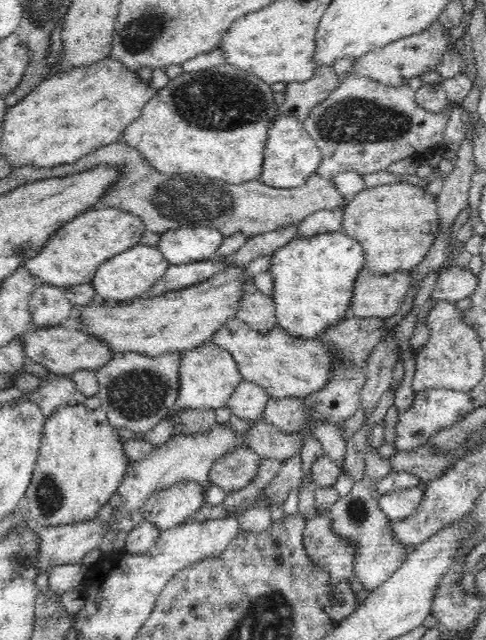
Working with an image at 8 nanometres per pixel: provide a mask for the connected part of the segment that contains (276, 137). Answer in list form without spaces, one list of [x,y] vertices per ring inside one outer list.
[[[281,114],[269,125],[269,139],[265,141],[263,169],[259,181],[274,188],[291,189],[303,185],[309,175],[317,171],[321,163],[321,150],[315,140],[305,131],[303,124],[296,118]]]

